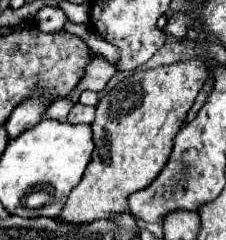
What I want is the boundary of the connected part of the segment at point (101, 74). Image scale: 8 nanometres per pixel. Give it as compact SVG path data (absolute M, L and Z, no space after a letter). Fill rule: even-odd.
M92 54L92 62L88 64L88 70L84 74L84 78L80 80L80 84L70 92L70 98L74 102L78 102L78 96L80 92L84 90L94 90L94 92L100 92L104 88L104 84L108 82L110 76L116 74L116 68L112 68L110 64L104 64L104 58L98 56L98 54Z

